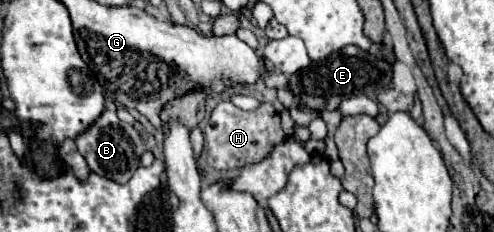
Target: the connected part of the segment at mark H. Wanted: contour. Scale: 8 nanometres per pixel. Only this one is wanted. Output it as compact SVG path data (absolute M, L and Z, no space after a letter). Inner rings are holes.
M220 102L204 128L208 164L216 170L232 170L244 164L258 162L260 158L264 158L264 154L268 154L272 142L280 142L280 138L286 138L286 134L280 126L280 114L270 104L262 104L260 108L246 112L232 102Z

